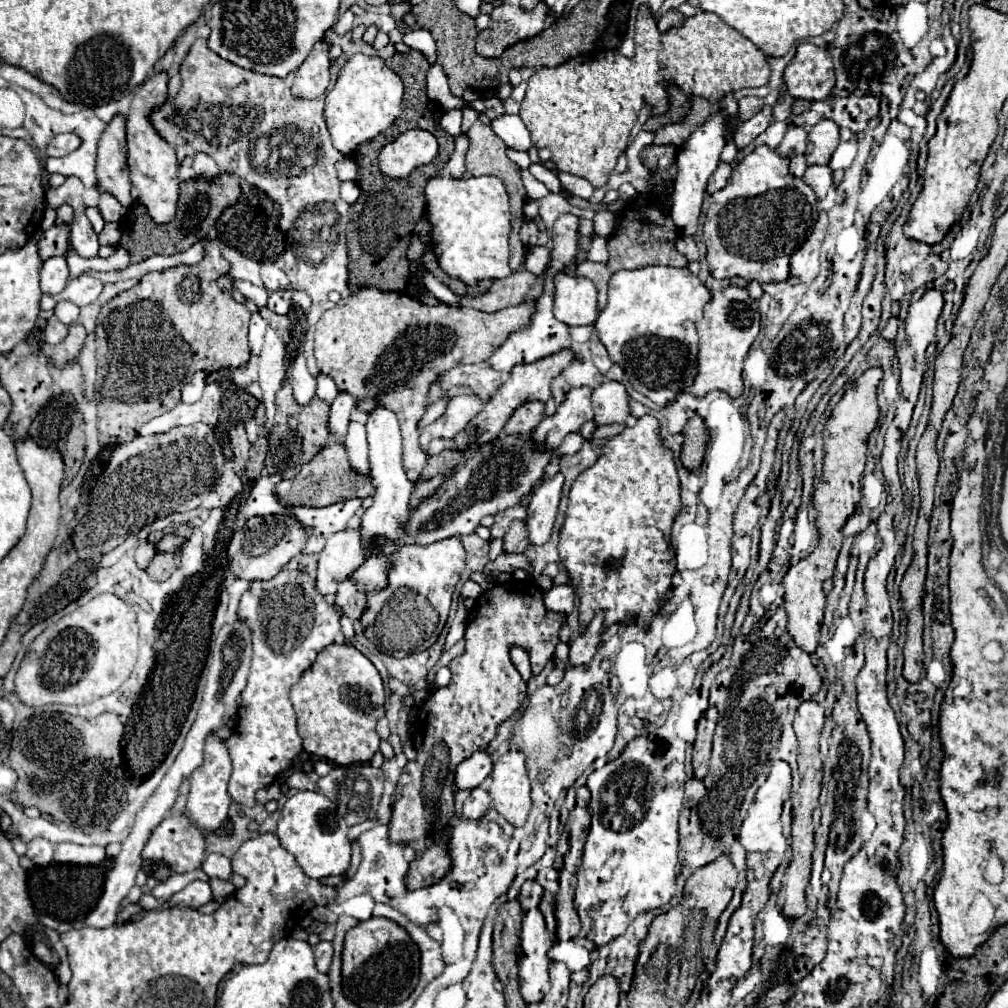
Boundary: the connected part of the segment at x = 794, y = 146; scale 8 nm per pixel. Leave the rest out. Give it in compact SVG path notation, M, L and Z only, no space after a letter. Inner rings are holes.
M797 126L797 128L789 128L783 142L779 144L779 154L783 158L791 158L795 154L803 154L805 152L805 144L807 144L807 132L805 128Z

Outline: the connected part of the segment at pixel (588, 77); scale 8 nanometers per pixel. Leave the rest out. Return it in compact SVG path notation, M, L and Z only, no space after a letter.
M647 6L639 8L635 22L635 56L627 58L617 52L595 52L567 60L557 68L539 68L531 80L521 104L521 120L531 132L535 146L551 150L551 162L561 170L581 176L601 188L607 184L619 154L625 150L633 124L643 104L651 106L651 116L665 114L669 110L669 84L679 86L689 98L701 96L709 102L719 102L723 96L741 88L765 86L769 78L767 56L741 32L727 26L717 14L703 12L703 16L691 16L681 28L659 32L657 20Z

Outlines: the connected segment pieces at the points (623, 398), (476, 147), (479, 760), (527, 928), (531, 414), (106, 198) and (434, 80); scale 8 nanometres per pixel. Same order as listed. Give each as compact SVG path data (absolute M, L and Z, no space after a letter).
M605 380L593 390L591 402L595 414L593 420L597 426L625 422L625 418L629 416L629 394L625 390L625 384L621 382Z
M477 120L471 128L469 128L469 132L467 132L467 136L469 136L469 142L471 142L471 146L469 146L469 152L467 152L467 172L465 172L465 176L463 178L469 178L469 176L483 176L483 174L489 174L489 176L497 176L497 178L501 178L503 180L503 184L505 184L505 188L507 188L507 192L509 192L509 198L511 198L511 214L513 214L513 220L511 220L511 238L509 238L509 244L511 244L511 270L513 272L519 272L521 270L521 266L523 266L523 256L525 256L525 246L523 246L523 242L521 242L521 238L519 238L519 228L521 228L521 224L523 224L523 198L525 198L525 188L523 188L523 182L521 182L521 178L519 178L519 174L517 174L517 164L515 162L511 162L509 158L507 158L507 154L505 154L505 144L503 144L503 140L487 126L487 124L483 124L481 120Z
M475 752L467 760L463 760L457 766L455 772L455 784L459 790L471 790L477 788L493 770L493 758L487 752Z
M529 910L523 916L521 926L521 950L519 959L519 986L523 1000L541 1002L549 992L549 948L554 937L547 932L543 914Z
M527 402L527 404L519 406L513 412L513 416L507 420L505 434L513 434L513 436L529 434L543 418L543 408L545 408L543 402Z
M103 192L101 194L97 206L99 206L105 222L119 222L125 216L125 212L127 212L125 206L121 206L119 200L113 194L109 194L109 192Z
M433 64L427 74L427 96L431 100L437 100L445 110L451 108L471 108L469 102L465 102L461 96L453 96L447 86L447 76L443 74L439 64Z

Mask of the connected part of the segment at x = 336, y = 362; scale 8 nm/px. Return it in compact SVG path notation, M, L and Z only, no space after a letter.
M361 288L345 304L327 310L317 322L315 330L315 358L323 374L331 376L341 392L349 392L361 410L371 414L375 406L383 406L395 412L399 420L403 439L403 466L409 480L417 482L427 456L419 448L419 430L417 420L425 414L427 392L433 380L459 364L477 364L489 360L491 354L507 340L509 334L529 326L531 316L535 314L535 300L525 300L519 306L509 306L499 312L487 314L473 308L451 308L445 302L429 306L417 298L407 296L405 292L381 292L377 288Z

